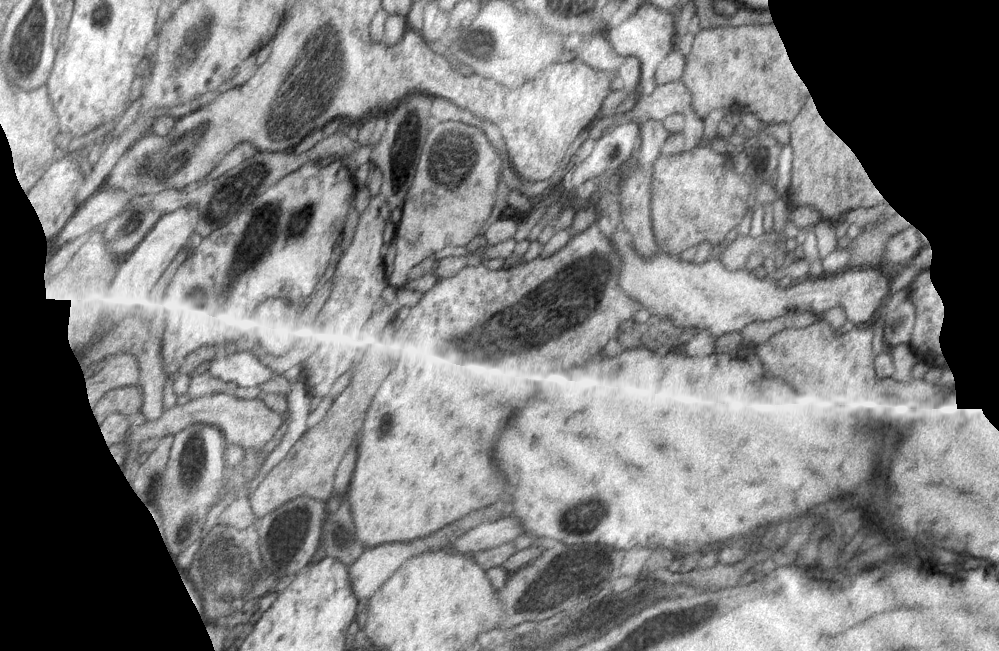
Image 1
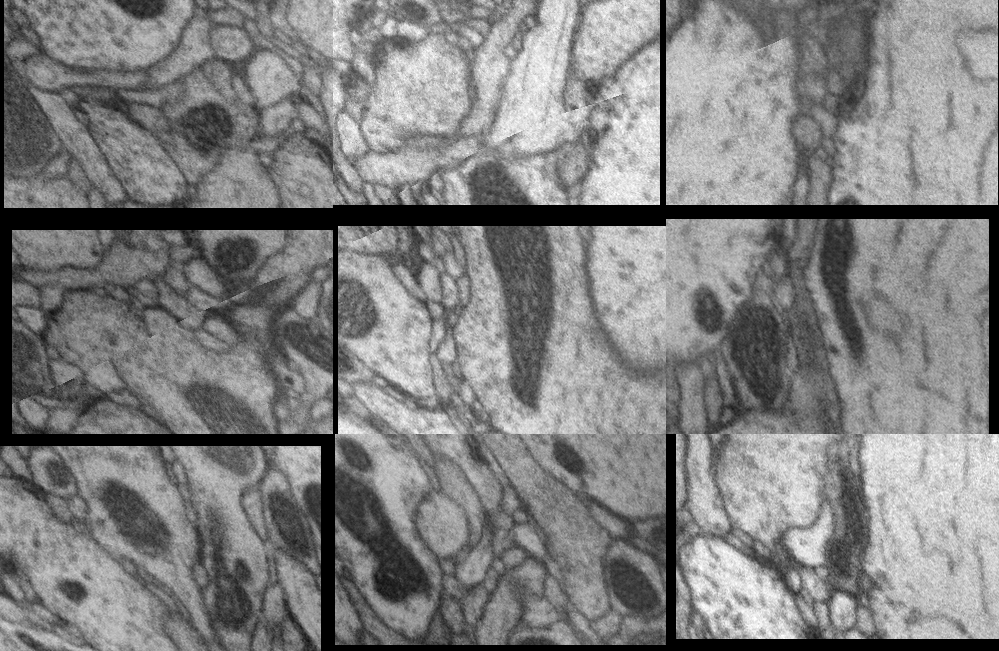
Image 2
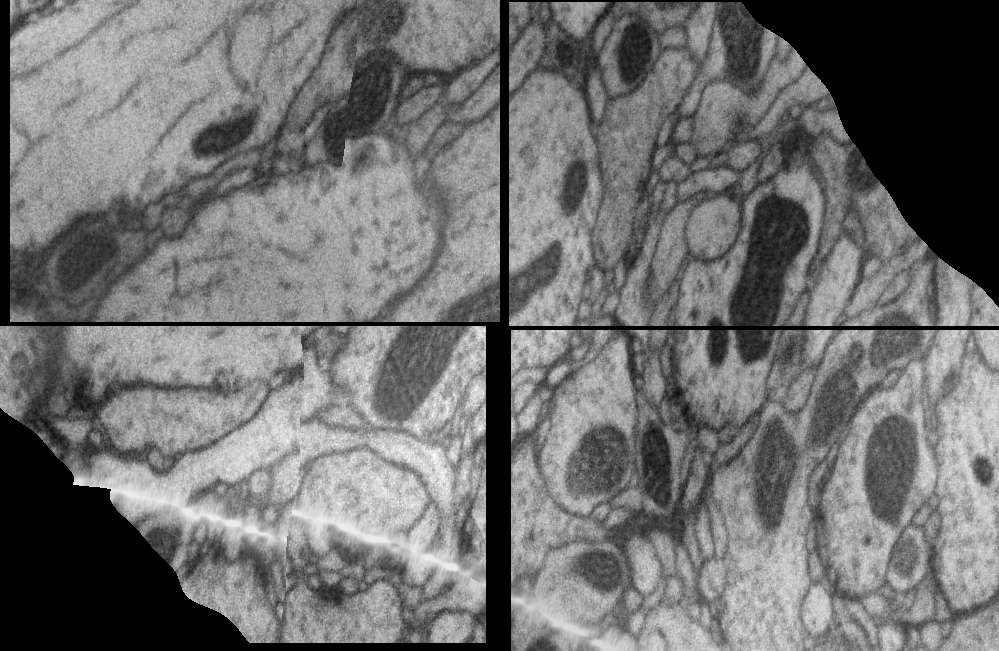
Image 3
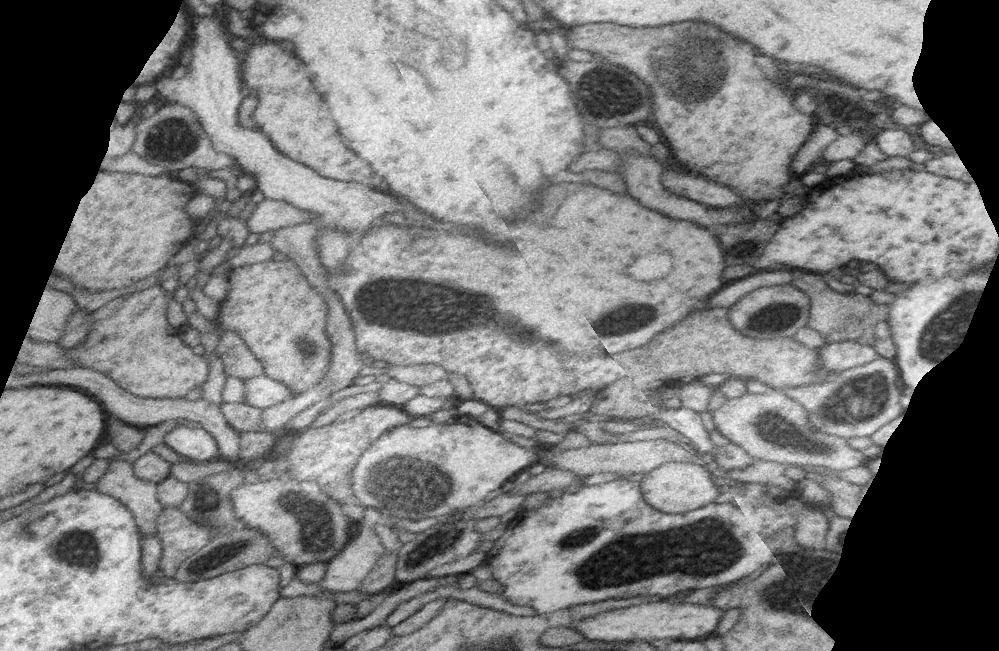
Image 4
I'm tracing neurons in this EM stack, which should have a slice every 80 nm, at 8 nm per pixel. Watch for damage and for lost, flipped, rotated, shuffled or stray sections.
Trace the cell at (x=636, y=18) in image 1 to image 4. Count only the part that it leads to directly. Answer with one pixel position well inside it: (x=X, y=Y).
(x=195, y=443)

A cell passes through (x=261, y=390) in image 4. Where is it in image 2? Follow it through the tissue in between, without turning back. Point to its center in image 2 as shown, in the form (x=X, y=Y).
(x=353, y=142)

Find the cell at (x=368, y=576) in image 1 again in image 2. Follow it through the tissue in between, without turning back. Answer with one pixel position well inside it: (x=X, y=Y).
(x=704, y=501)

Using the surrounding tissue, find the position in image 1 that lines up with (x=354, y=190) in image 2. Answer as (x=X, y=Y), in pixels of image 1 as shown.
(x=570, y=164)

